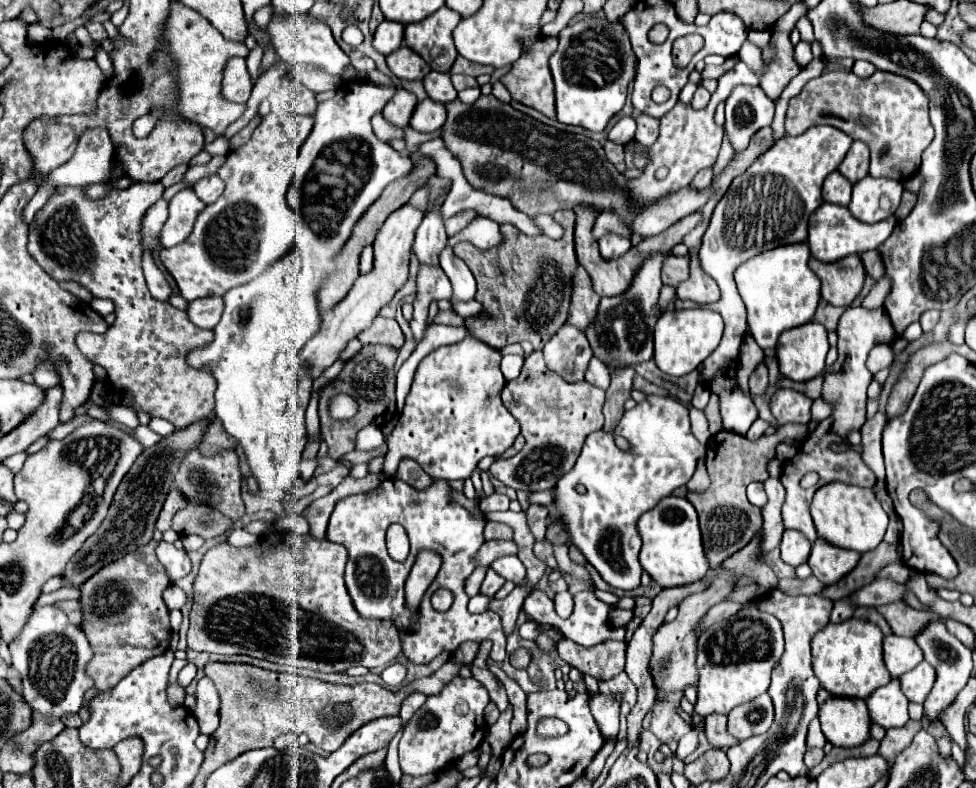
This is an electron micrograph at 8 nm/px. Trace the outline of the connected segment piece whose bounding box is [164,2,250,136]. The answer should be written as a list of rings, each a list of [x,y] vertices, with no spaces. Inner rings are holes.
[[[180,2],[172,4],[172,12],[166,20],[166,52],[174,56],[176,70],[178,70],[178,90],[180,90],[180,102],[178,110],[182,112],[184,118],[198,122],[210,130],[216,132],[216,136],[222,136],[226,128],[242,116],[246,109],[246,104],[234,104],[228,102],[220,96],[220,86],[222,86],[222,70],[226,62],[234,56],[246,58],[250,50],[246,48],[244,42],[234,42],[226,40],[212,28],[212,24],[202,18],[200,14],[192,12]]]

